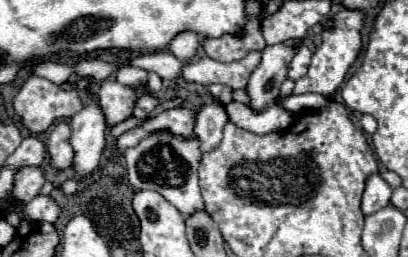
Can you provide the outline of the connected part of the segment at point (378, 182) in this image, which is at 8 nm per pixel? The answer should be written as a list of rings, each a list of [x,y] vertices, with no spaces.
[[[374,173],[366,179],[366,189],[362,195],[362,213],[370,215],[374,211],[384,209],[390,203],[392,187],[382,179],[380,173]]]

